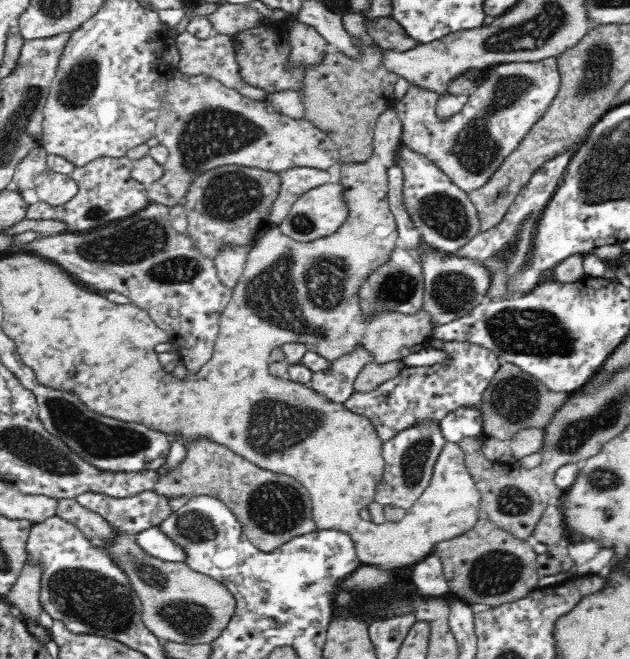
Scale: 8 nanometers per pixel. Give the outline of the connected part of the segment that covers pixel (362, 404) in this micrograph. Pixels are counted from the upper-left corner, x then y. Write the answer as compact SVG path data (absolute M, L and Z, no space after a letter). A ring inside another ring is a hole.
M446 341L442 349L452 355L452 362L448 364L448 367L442 367L440 364L405 366L398 376L382 382L376 388L369 389L368 392L352 391L344 404L352 411L364 413L370 417L383 441L392 438L400 432L400 429L422 419L436 419L440 422L449 410L460 405L479 408L481 394L500 368L500 357L486 348L458 341Z

